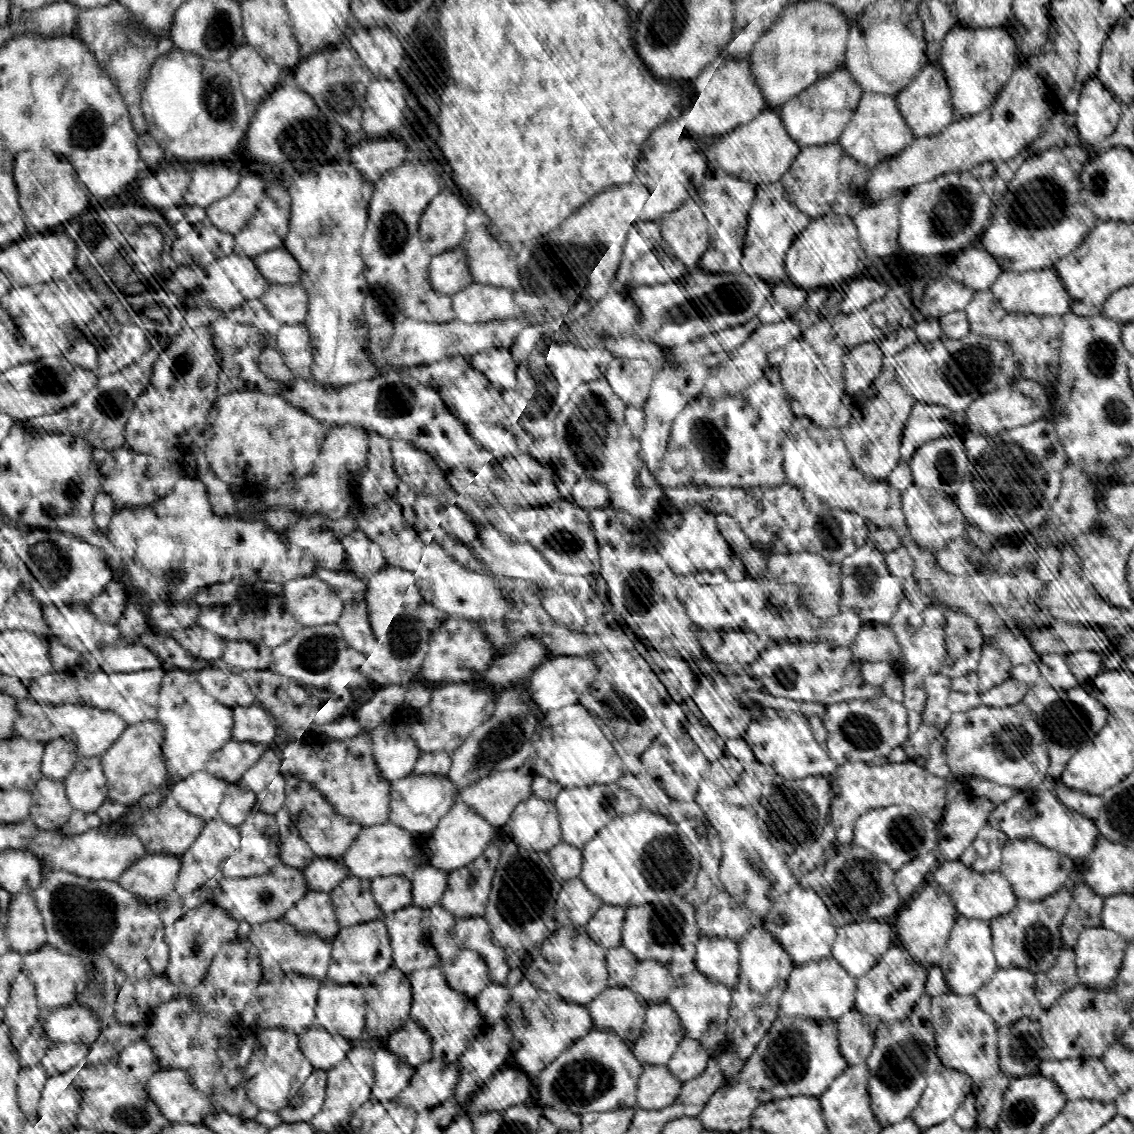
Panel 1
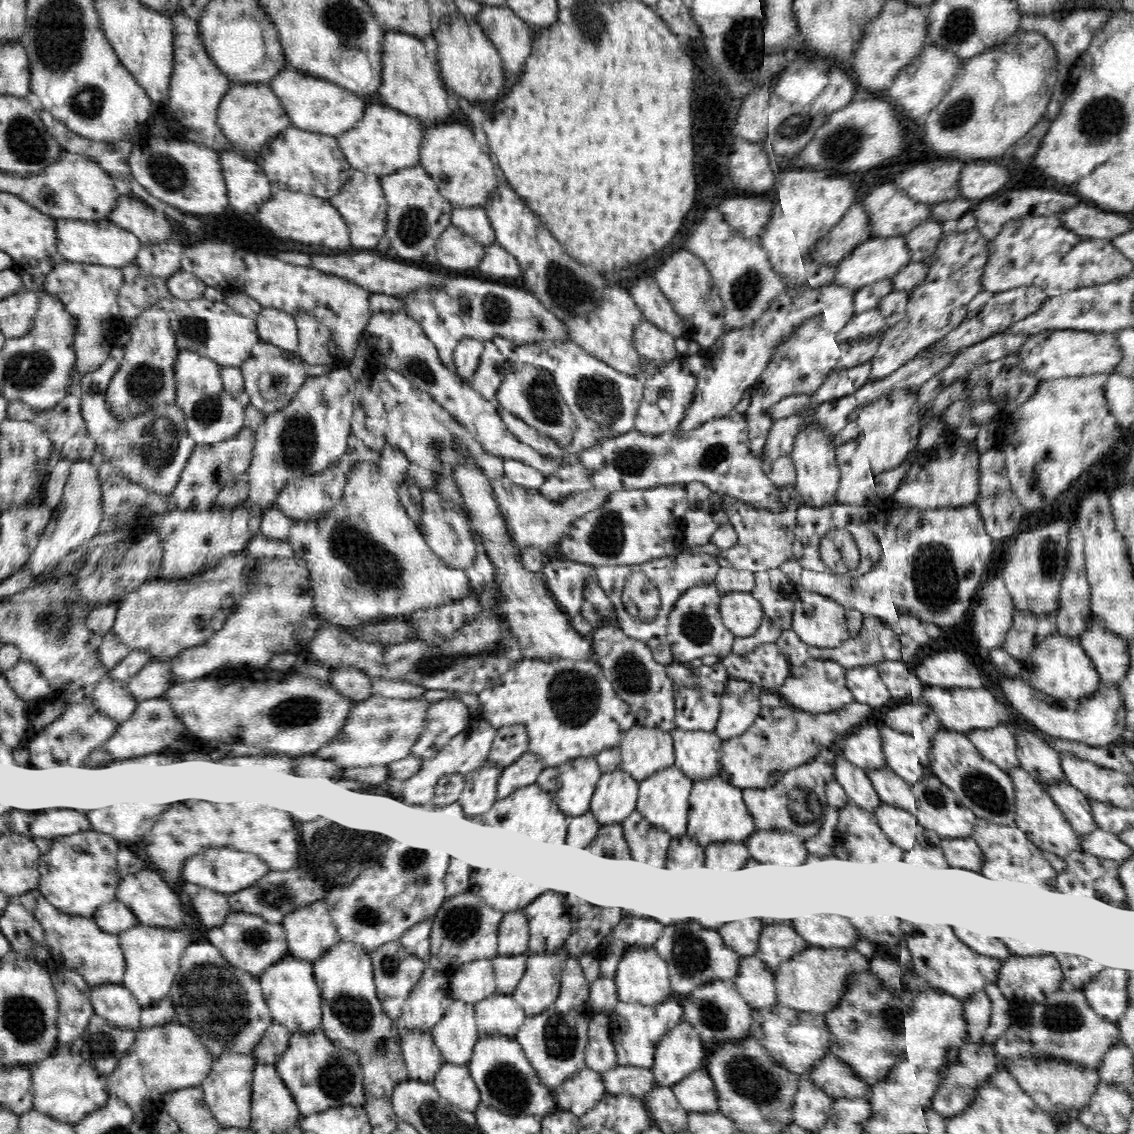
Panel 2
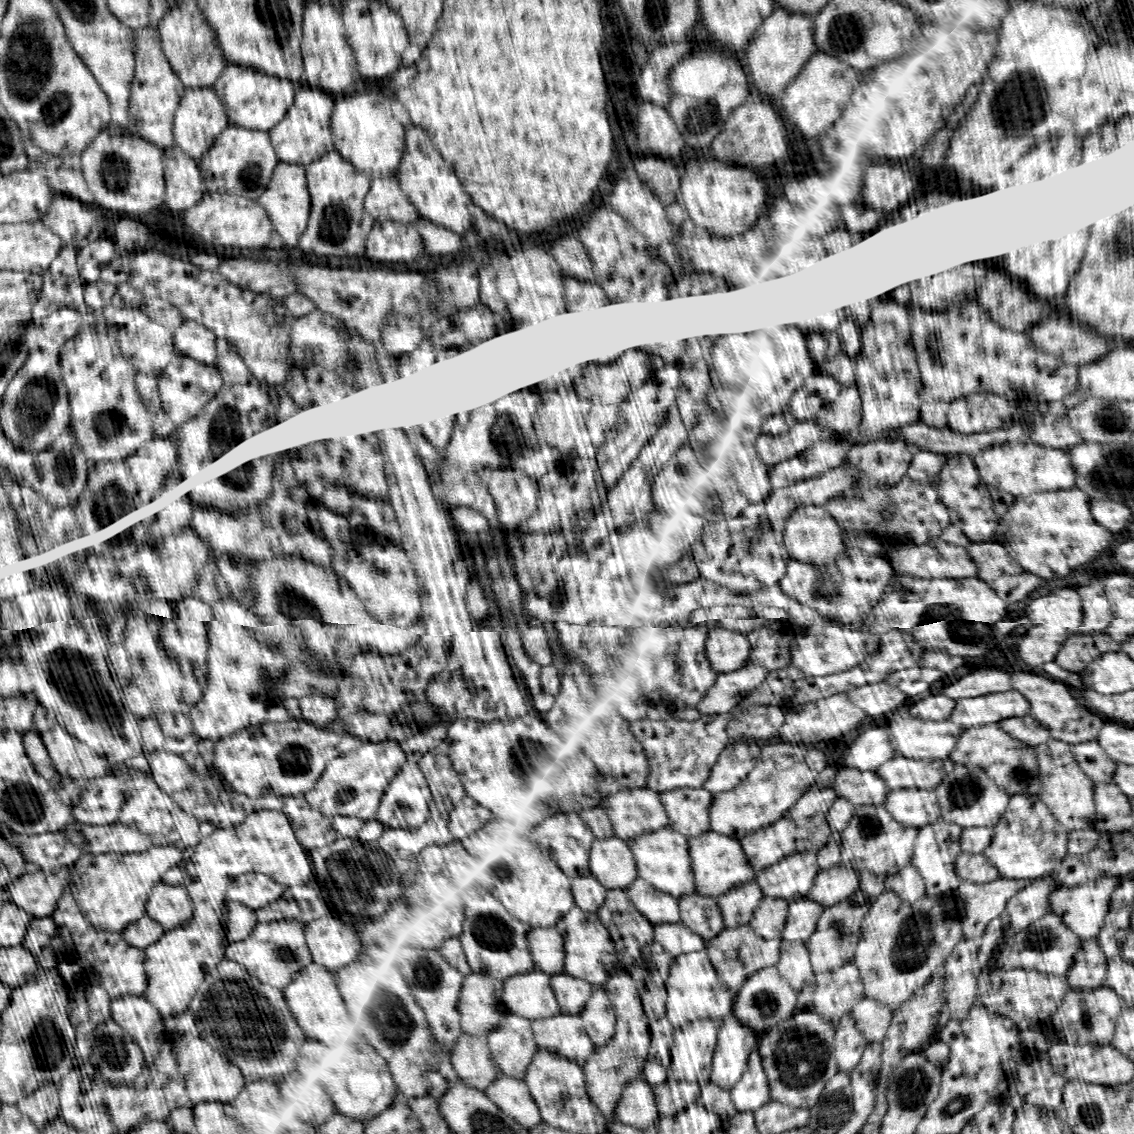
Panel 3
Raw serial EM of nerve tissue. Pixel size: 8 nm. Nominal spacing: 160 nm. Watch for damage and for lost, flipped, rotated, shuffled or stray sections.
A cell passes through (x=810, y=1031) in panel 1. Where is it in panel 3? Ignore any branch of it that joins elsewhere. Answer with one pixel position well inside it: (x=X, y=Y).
(x=359, y=1080)

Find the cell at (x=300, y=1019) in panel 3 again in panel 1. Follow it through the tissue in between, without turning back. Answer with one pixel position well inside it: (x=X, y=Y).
(x=820, y=990)

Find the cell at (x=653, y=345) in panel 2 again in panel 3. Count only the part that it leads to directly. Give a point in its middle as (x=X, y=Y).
(x=582, y=300)

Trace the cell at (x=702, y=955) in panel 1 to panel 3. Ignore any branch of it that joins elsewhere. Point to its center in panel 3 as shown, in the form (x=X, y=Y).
(x=434, y=983)

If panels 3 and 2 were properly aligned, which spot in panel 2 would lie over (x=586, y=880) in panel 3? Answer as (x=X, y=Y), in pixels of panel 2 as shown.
(x=579, y=823)

